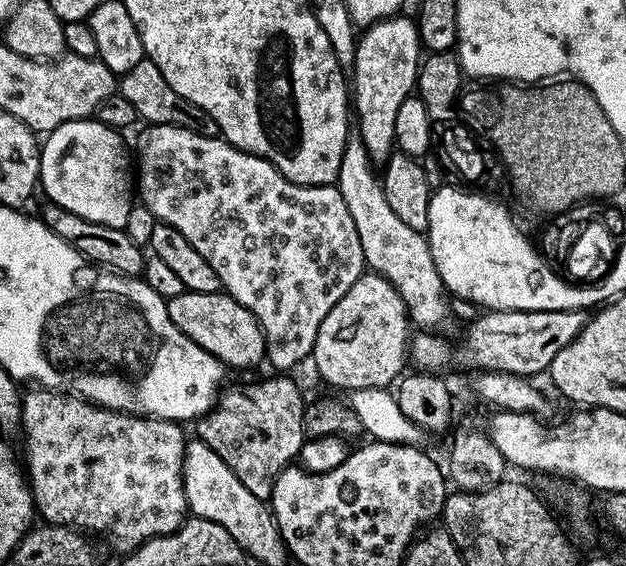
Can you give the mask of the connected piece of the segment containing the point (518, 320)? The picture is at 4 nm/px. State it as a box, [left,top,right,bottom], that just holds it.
[462,310,588,376]

